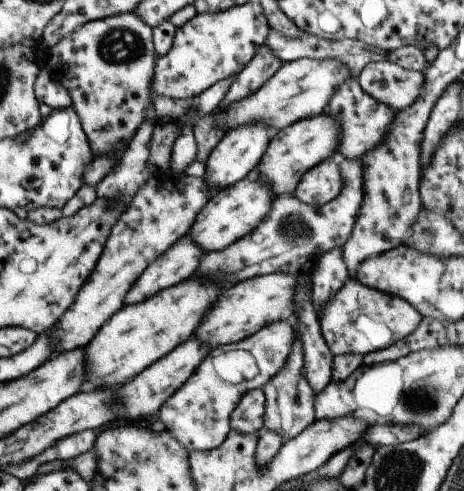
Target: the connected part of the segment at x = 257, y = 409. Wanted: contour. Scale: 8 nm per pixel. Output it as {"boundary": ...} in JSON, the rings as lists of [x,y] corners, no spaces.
{"boundary":[[[261,389],[245,392],[231,411],[229,426],[237,432],[247,434],[264,430],[262,414],[264,411],[264,394]]]}

